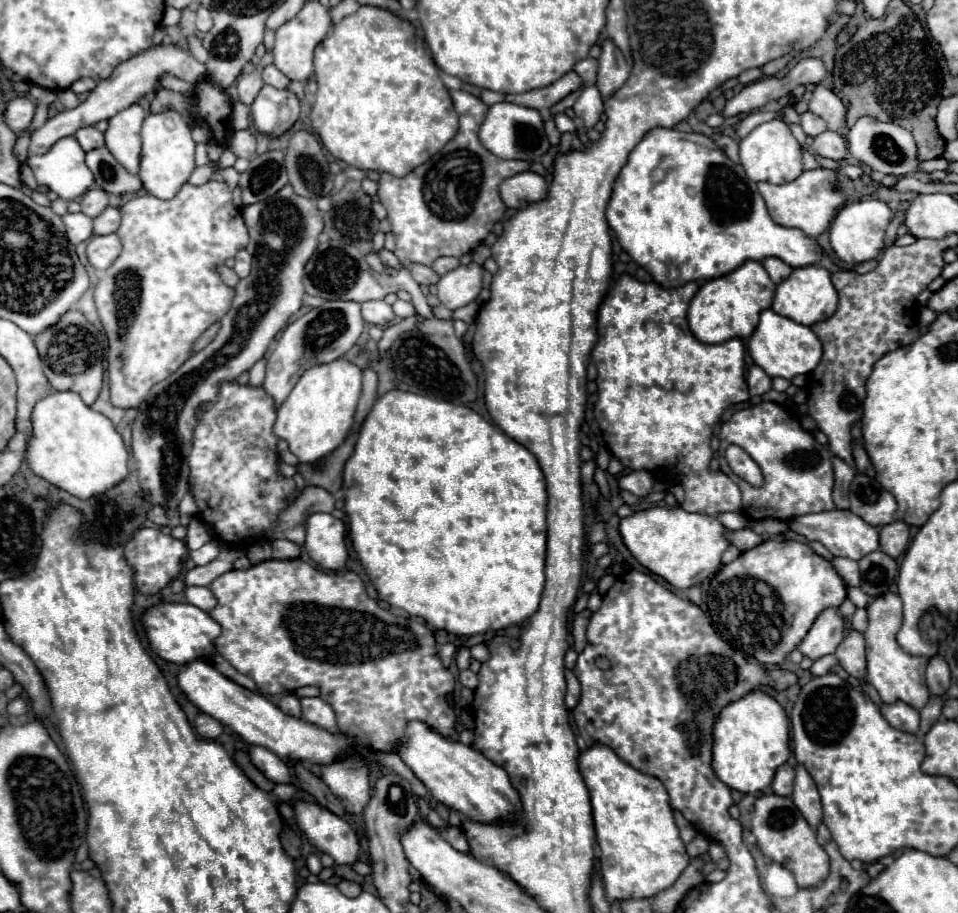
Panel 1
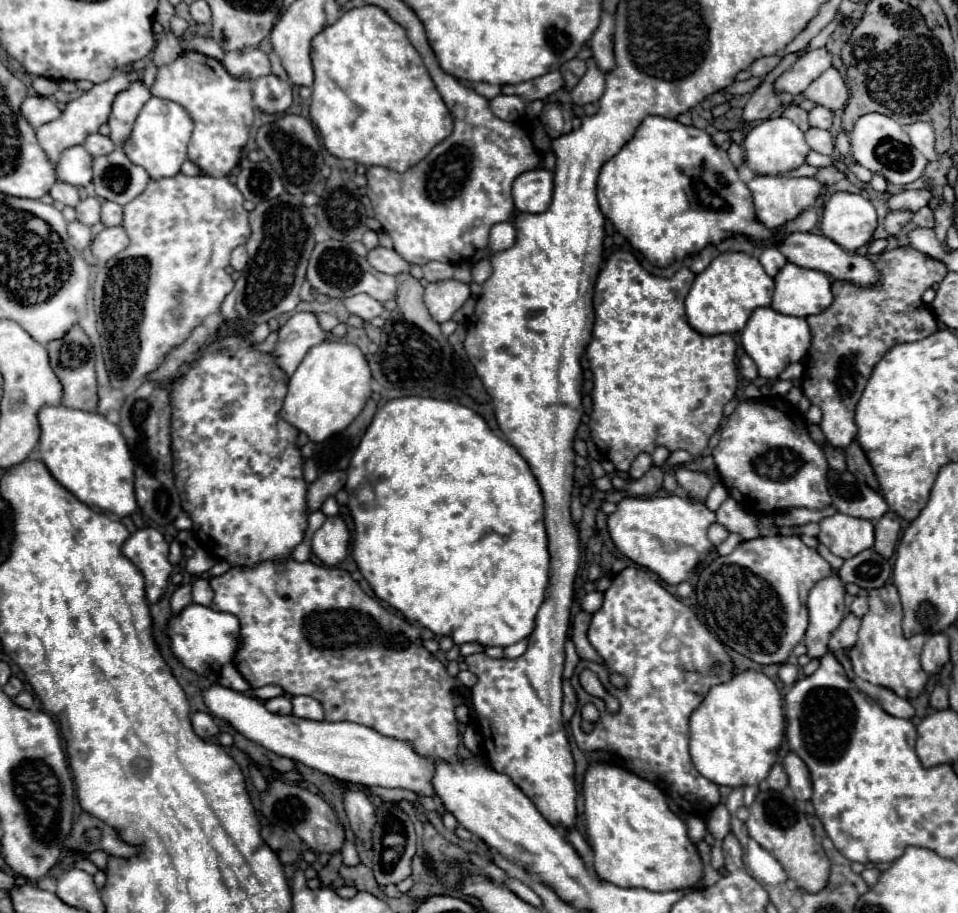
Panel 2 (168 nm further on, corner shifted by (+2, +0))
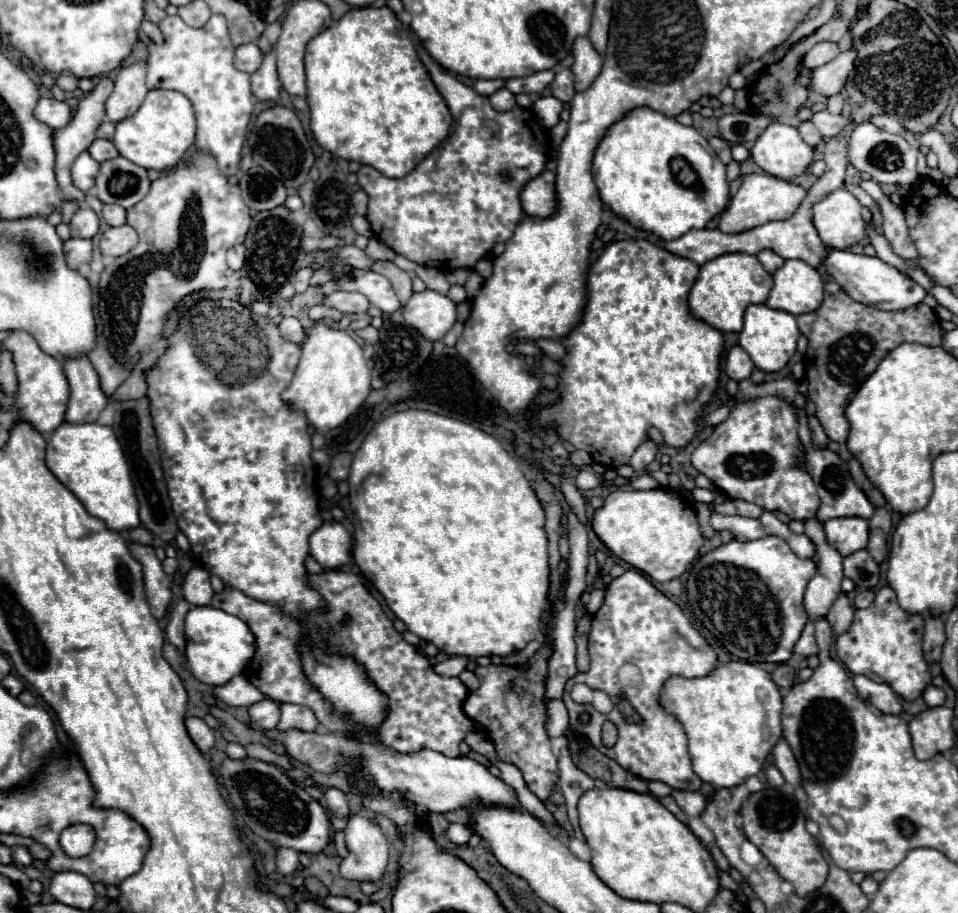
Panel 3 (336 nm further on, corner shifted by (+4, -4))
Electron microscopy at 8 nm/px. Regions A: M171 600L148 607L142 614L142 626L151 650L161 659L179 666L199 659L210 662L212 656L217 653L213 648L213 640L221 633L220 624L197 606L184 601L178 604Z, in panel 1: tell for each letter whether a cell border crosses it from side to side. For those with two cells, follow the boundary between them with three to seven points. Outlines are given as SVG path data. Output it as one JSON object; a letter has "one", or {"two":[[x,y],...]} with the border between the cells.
{"A":"one"}

